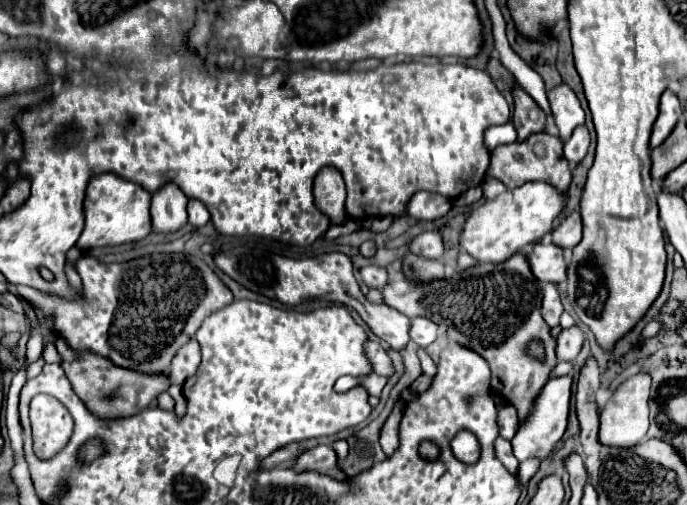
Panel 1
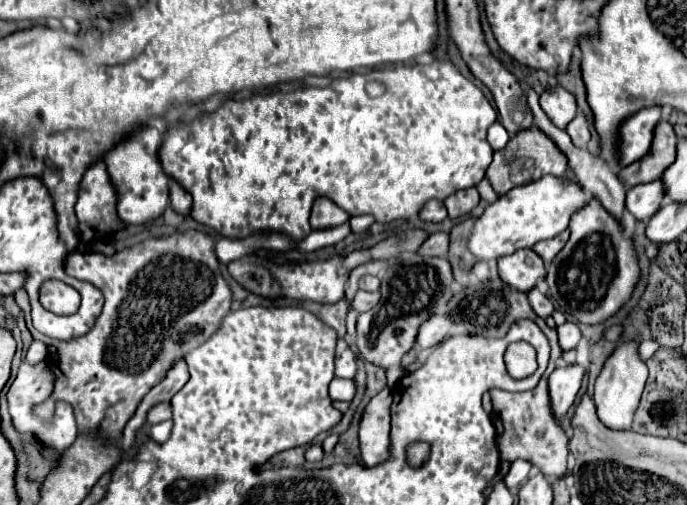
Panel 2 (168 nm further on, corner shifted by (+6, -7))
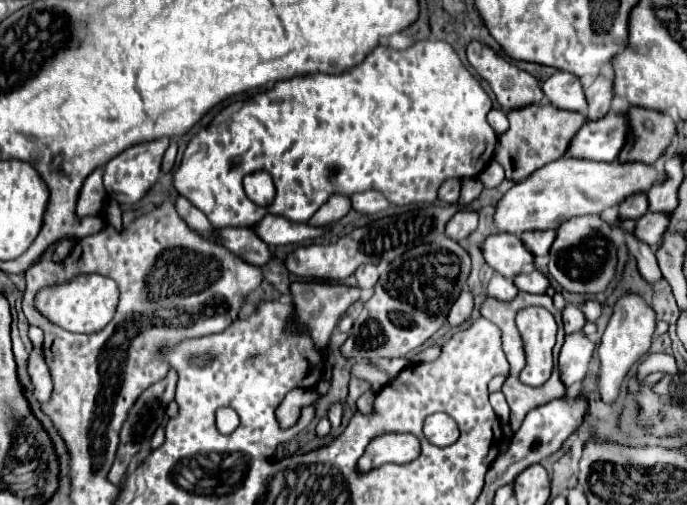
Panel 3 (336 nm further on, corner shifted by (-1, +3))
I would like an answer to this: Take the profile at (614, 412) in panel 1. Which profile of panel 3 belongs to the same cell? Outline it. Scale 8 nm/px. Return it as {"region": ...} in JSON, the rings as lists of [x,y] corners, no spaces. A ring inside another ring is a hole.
{"region":[[[624,295],[620,297],[612,307],[612,317],[606,325],[606,331],[602,335],[598,355],[602,361],[602,375],[600,375],[600,395],[604,401],[612,403],[618,395],[618,385],[628,375],[628,369],[644,357],[650,349],[652,333],[656,329],[656,311],[640,297],[640,295]]]}

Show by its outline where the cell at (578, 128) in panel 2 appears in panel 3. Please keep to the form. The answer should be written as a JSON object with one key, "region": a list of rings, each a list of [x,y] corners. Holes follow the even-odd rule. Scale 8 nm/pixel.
{"region":[[[598,75],[590,87],[586,87],[586,99],[588,99],[588,113],[586,117],[590,121],[596,121],[604,117],[610,111],[614,89],[612,89],[612,77],[610,75]]]}

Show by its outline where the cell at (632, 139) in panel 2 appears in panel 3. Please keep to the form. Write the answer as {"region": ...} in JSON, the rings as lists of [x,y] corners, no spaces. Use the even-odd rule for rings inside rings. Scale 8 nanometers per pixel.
{"region":[[[610,111],[600,121],[586,121],[568,145],[572,157],[592,161],[614,161],[624,147],[628,133],[628,119],[624,113]]]}

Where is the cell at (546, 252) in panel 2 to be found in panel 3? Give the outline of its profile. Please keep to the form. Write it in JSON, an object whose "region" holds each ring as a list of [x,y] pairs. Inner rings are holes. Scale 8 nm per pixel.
{"region":[[[548,229],[548,231],[534,231],[534,233],[522,233],[520,239],[526,245],[526,249],[530,249],[530,253],[534,253],[534,257],[540,255],[548,255],[550,245],[554,241],[556,231]]]}

